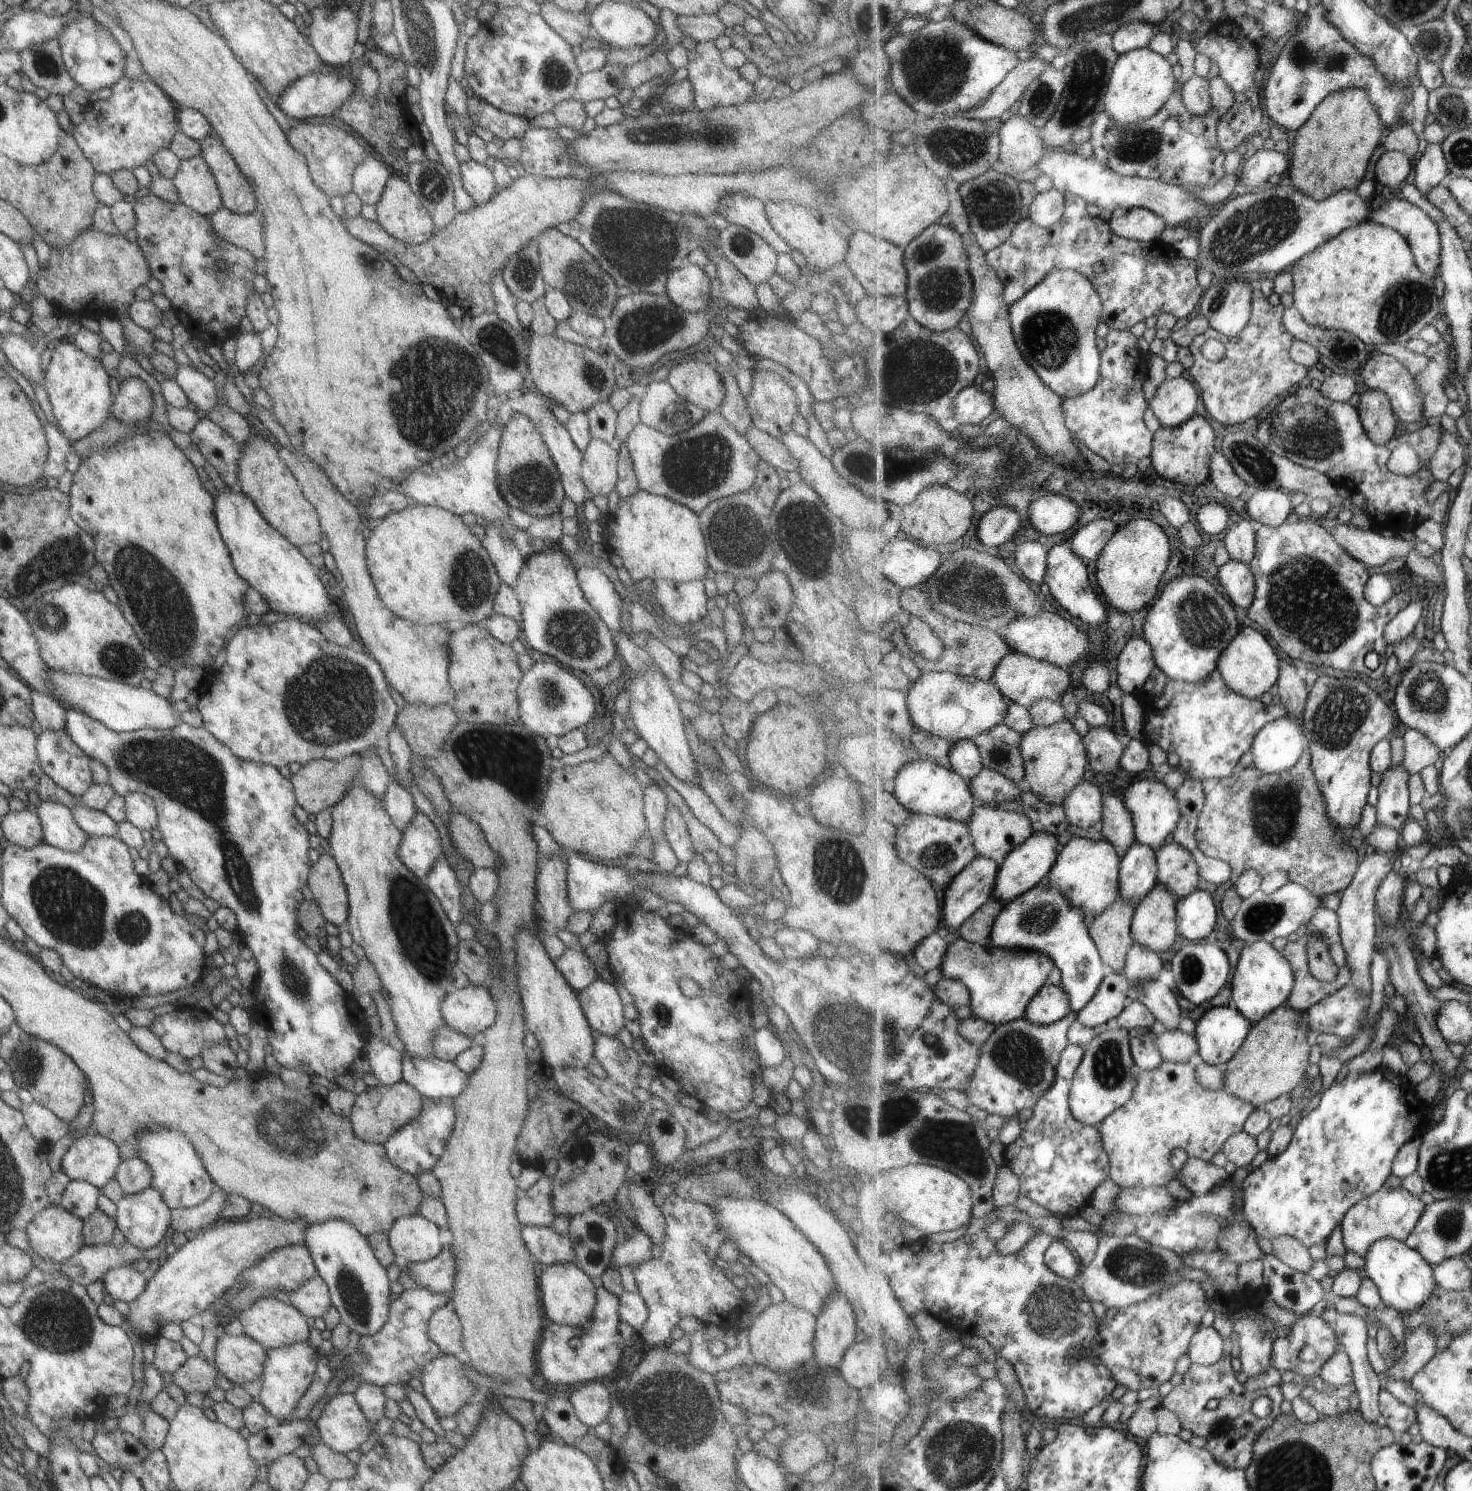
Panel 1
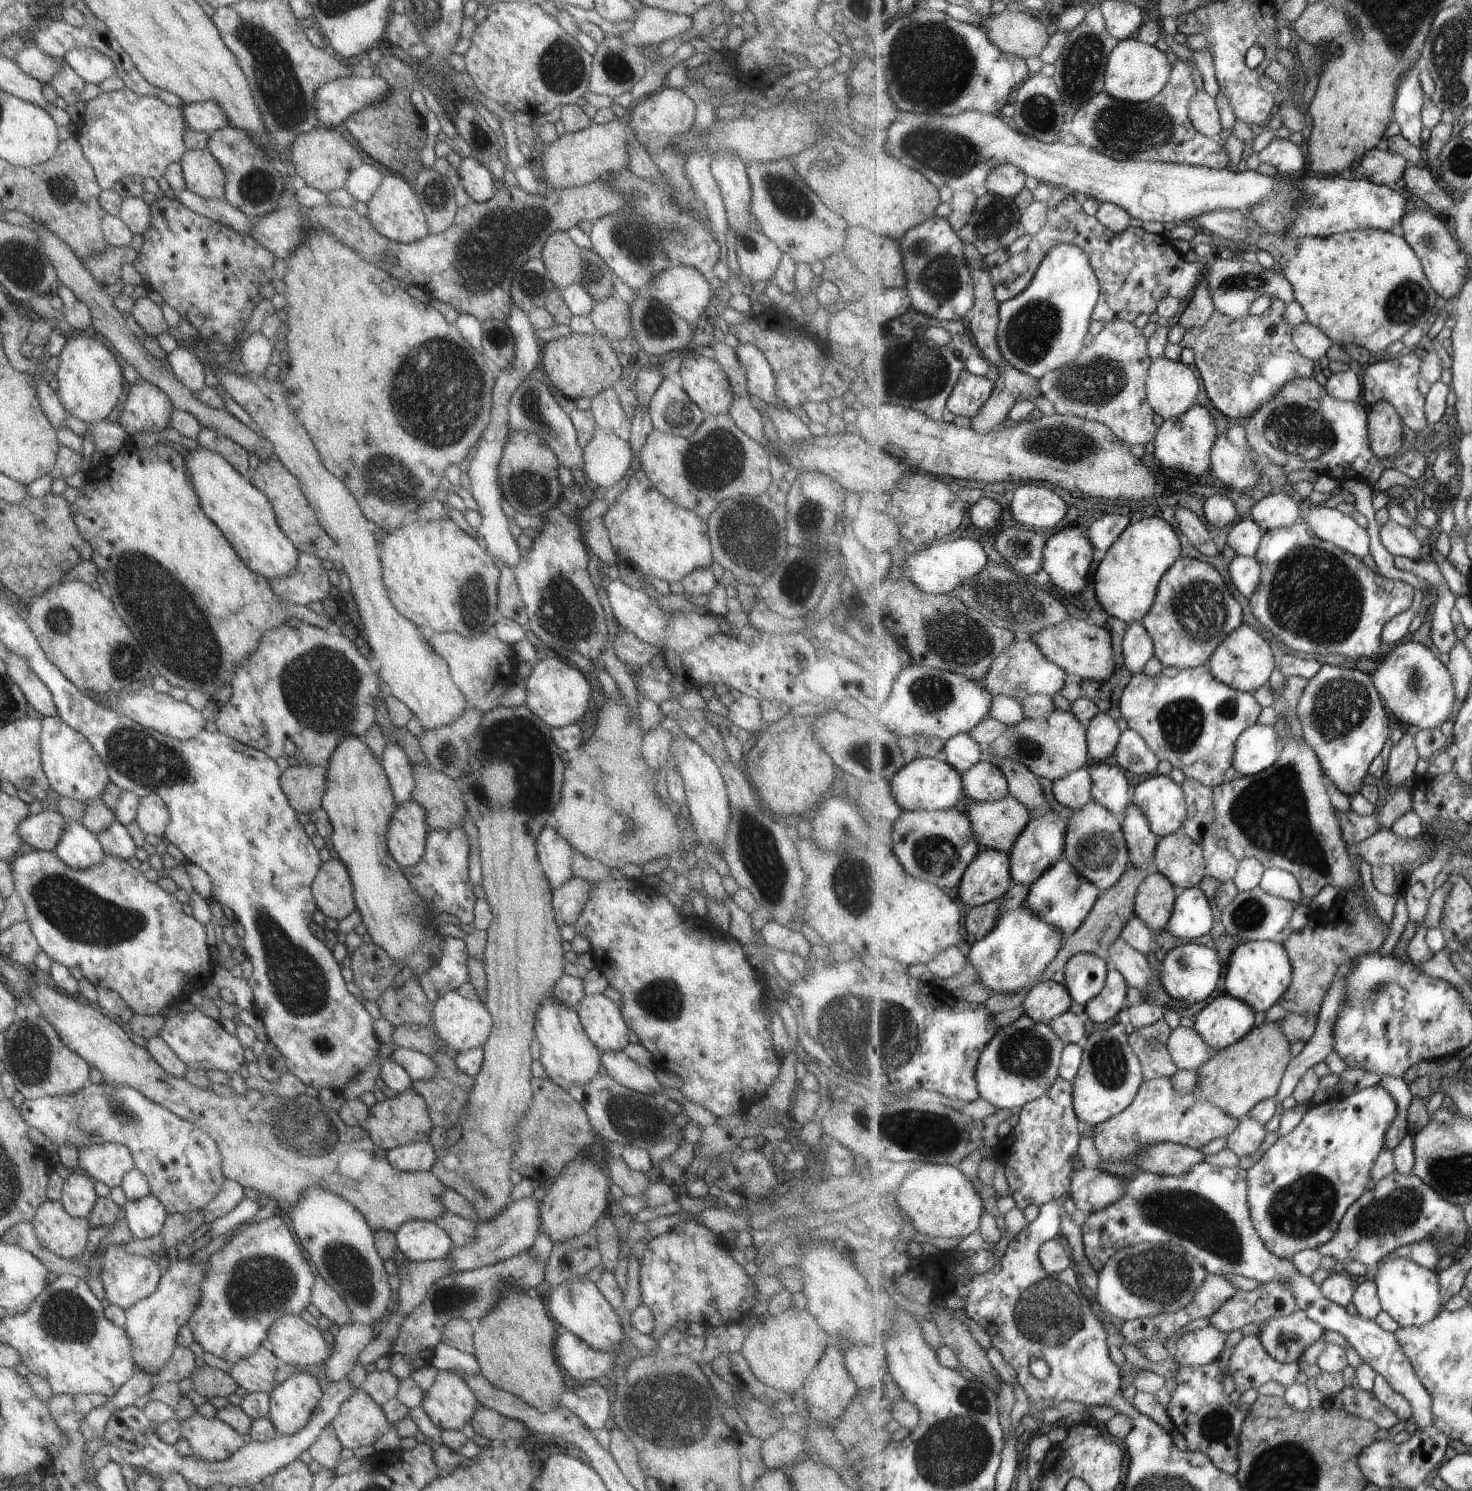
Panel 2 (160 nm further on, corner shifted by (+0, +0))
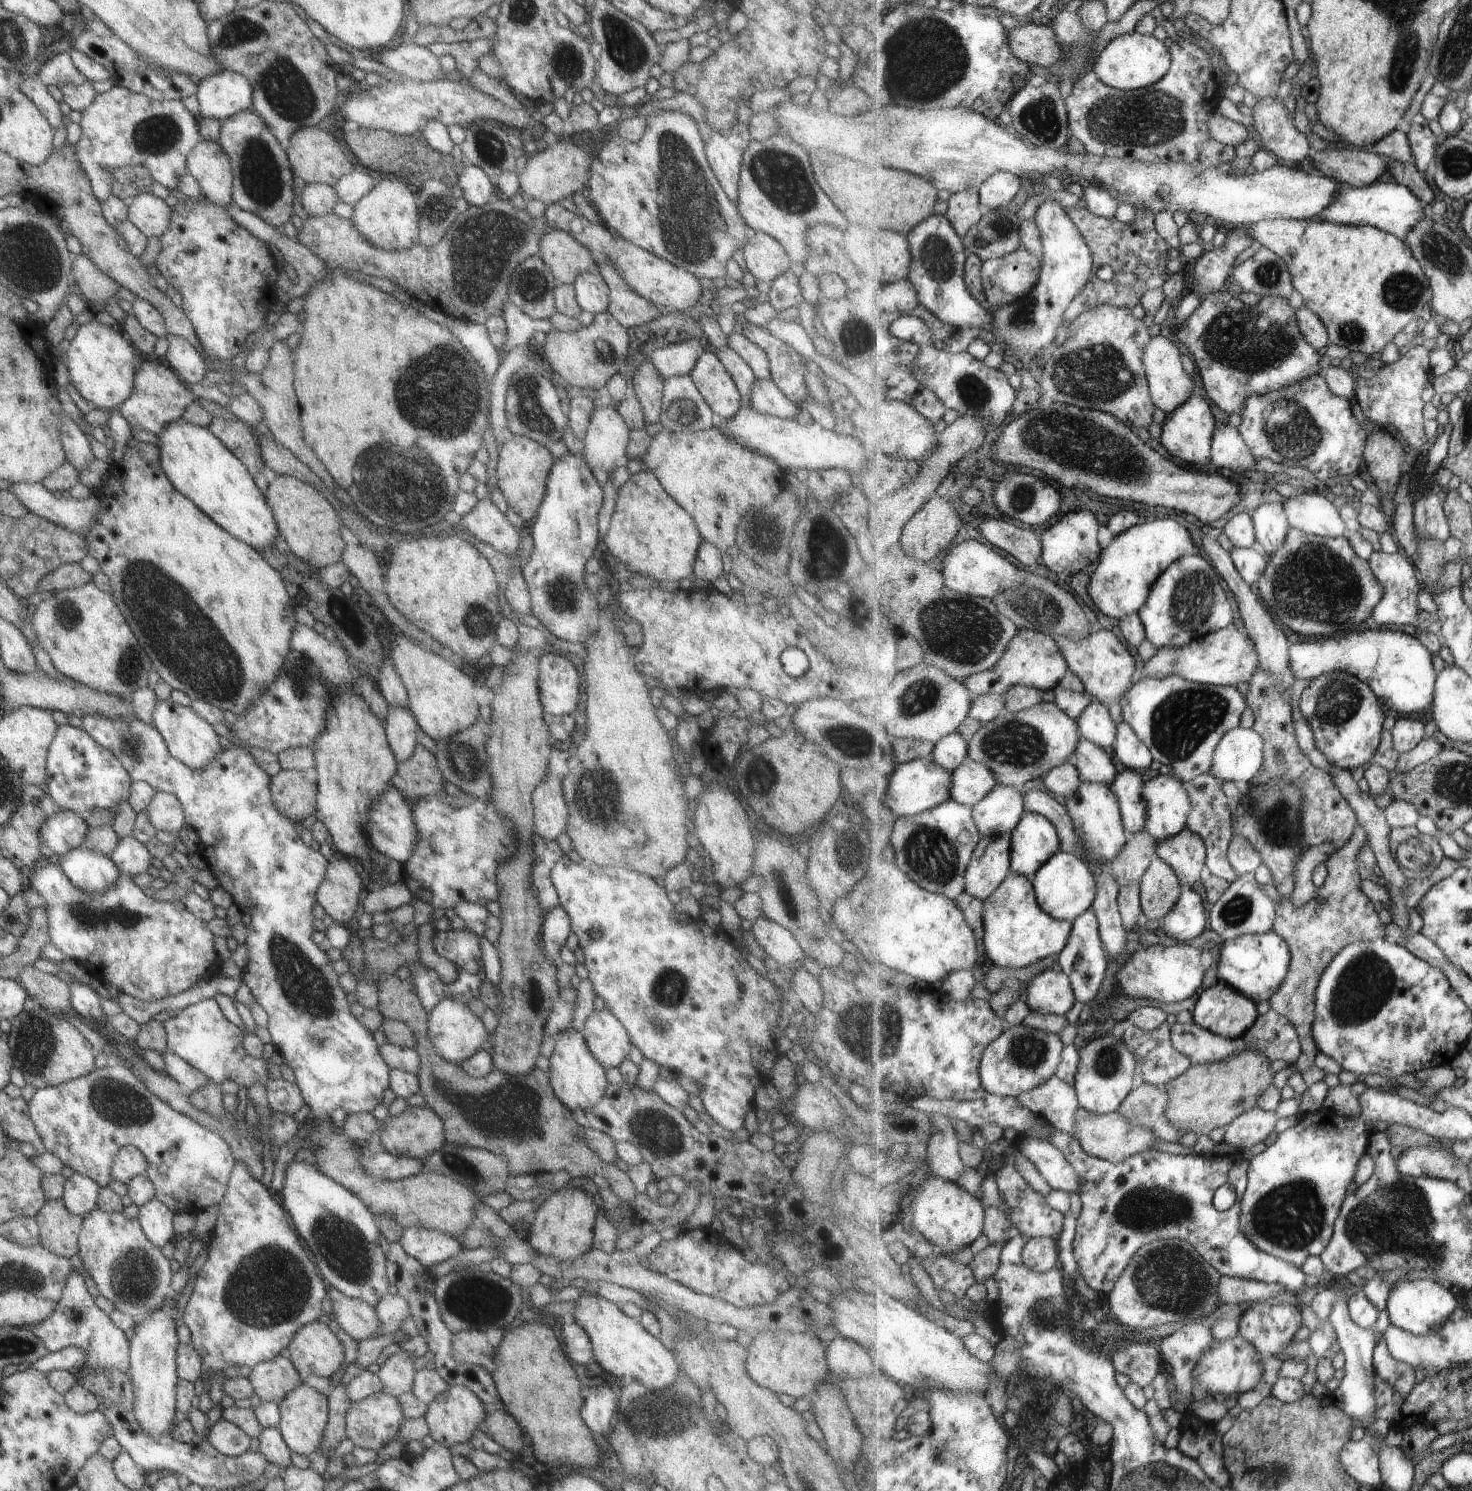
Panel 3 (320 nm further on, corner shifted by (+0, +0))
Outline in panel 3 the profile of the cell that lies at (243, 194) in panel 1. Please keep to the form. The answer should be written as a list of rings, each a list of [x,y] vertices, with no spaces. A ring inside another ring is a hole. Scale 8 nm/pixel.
[[[247,109],[237,112],[222,122],[216,142],[232,169],[231,203],[266,224],[281,228],[294,214],[291,206],[294,177],[283,148],[265,128],[265,122]]]

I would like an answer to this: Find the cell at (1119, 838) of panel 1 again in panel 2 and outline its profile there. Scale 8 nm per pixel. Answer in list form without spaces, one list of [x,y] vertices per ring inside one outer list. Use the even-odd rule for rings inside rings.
[[[1114,761],[1094,763],[1087,766],[1092,776],[1094,799],[1112,810],[1121,820],[1134,800],[1134,791],[1127,774]]]

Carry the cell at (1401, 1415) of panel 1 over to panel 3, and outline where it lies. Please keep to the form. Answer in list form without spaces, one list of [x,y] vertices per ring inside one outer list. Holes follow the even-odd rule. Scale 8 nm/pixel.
[[[1381,1340],[1381,1344],[1376,1344],[1373,1365],[1376,1375],[1383,1382],[1391,1384],[1405,1398],[1413,1392],[1417,1382],[1416,1370],[1413,1370],[1413,1366],[1409,1366],[1407,1362],[1393,1358],[1385,1340]]]

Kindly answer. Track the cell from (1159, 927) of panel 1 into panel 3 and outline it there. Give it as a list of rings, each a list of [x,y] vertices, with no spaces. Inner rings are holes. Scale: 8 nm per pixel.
[[[1156,857],[1140,884],[1140,902],[1146,918],[1156,921],[1165,919],[1180,901],[1184,890],[1176,871]]]

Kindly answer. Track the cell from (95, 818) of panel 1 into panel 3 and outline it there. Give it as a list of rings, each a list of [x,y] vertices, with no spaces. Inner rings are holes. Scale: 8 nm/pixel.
[[[123,836],[115,842],[115,848],[108,857],[120,872],[126,874],[152,873],[151,856],[147,853],[143,843],[131,836]]]

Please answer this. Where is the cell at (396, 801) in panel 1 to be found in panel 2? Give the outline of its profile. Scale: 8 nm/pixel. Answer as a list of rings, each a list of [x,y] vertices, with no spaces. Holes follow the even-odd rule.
[[[397,741],[385,743],[380,763],[389,783],[395,807],[411,799],[410,792],[413,786],[411,762]]]

